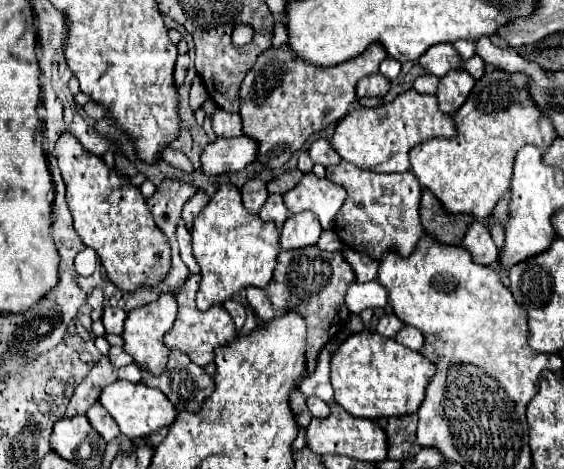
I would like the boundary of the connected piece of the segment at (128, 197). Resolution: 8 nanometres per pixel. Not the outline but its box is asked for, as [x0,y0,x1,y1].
[55,134,171,294]

